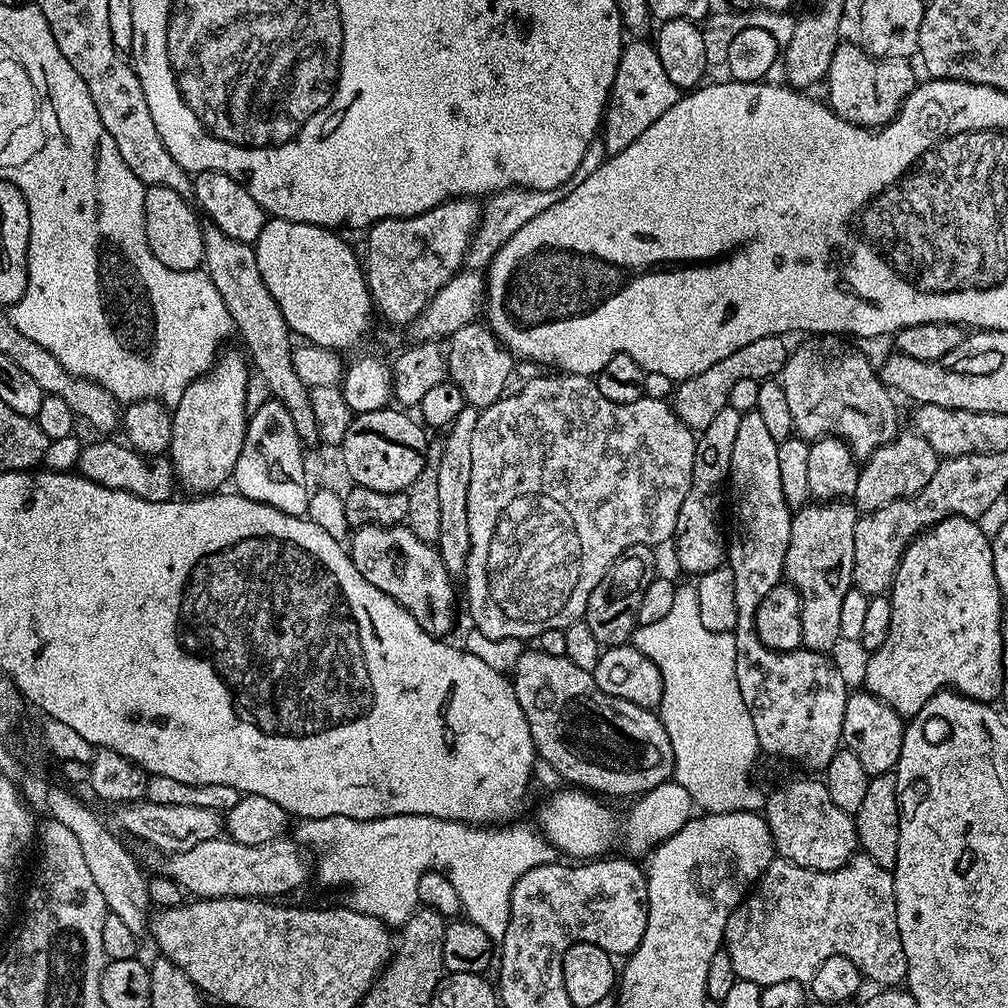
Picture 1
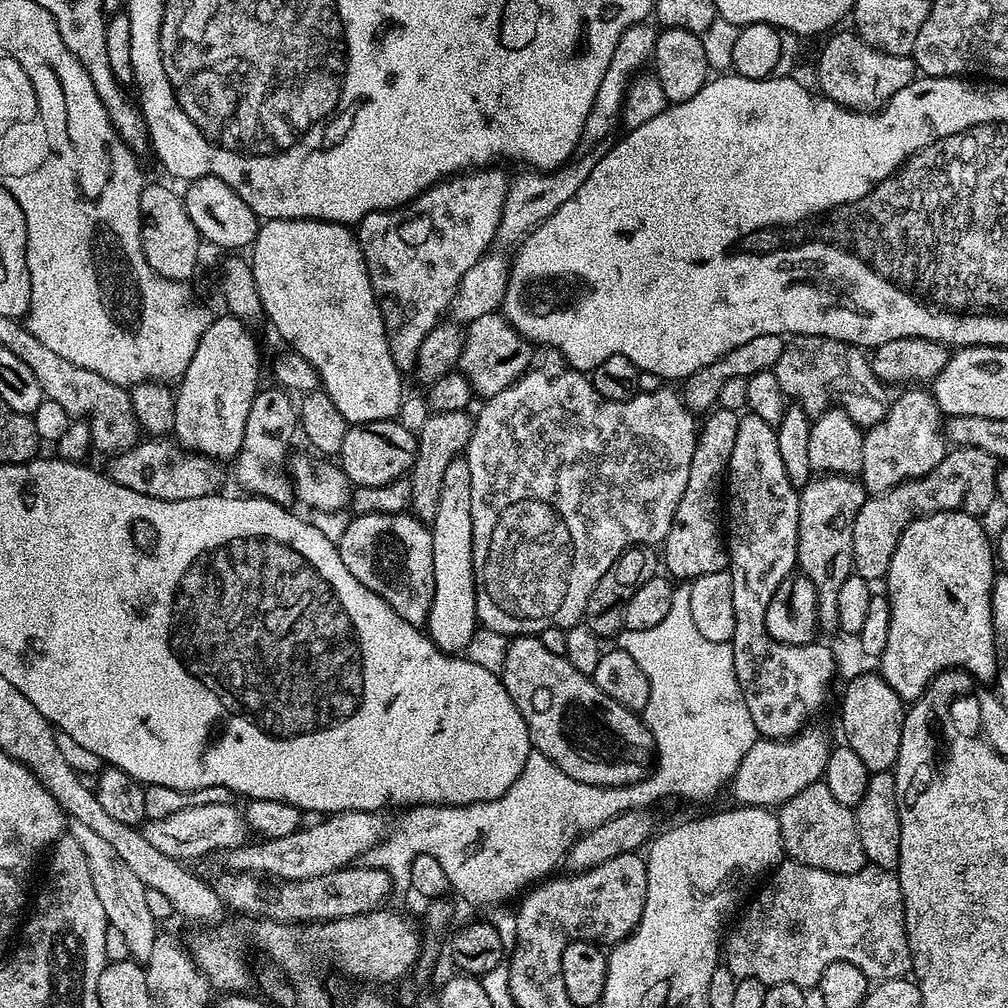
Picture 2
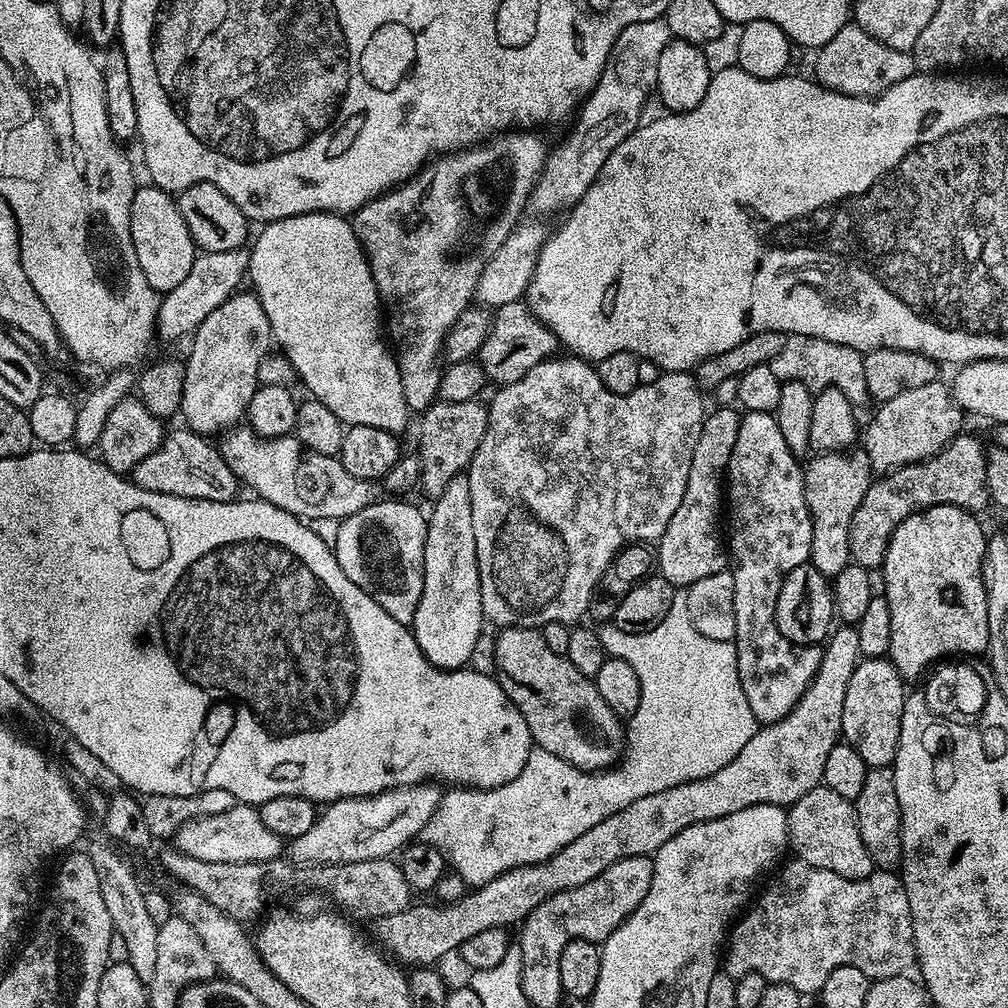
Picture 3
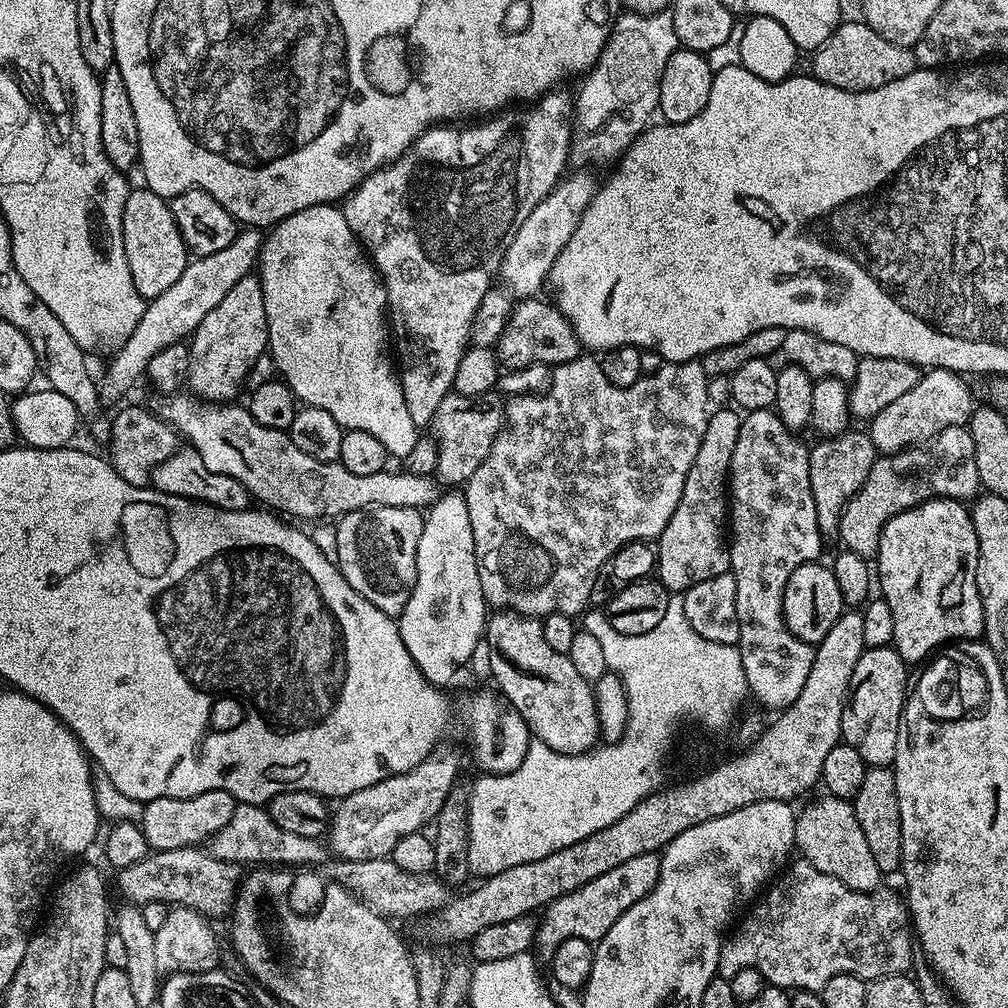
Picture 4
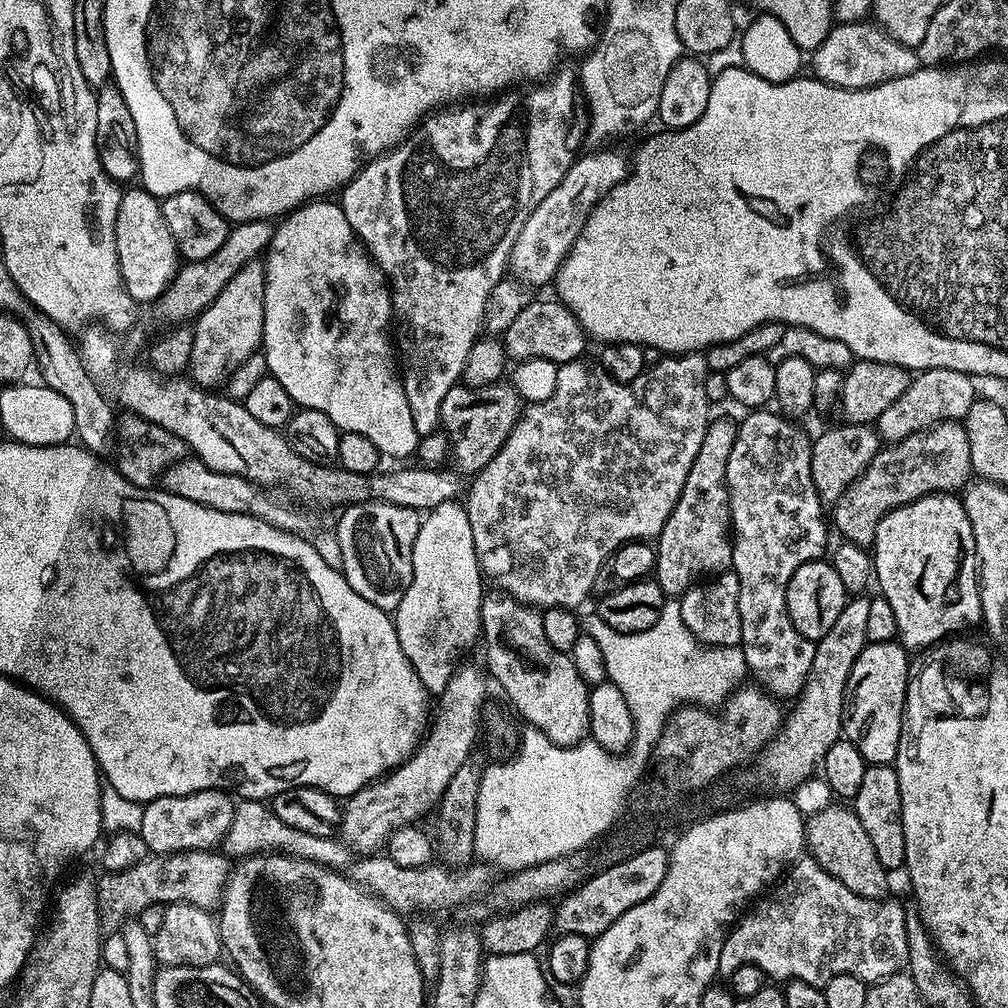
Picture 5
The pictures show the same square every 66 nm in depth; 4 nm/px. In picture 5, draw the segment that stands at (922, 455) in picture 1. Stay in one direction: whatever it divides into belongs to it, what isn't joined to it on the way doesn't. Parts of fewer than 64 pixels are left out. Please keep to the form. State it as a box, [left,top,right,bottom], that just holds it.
[875,368,978,442]

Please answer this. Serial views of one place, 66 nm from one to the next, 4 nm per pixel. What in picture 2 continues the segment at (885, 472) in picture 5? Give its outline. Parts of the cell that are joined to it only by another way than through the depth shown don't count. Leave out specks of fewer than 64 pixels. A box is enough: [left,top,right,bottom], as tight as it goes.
[852,447,1000,582]

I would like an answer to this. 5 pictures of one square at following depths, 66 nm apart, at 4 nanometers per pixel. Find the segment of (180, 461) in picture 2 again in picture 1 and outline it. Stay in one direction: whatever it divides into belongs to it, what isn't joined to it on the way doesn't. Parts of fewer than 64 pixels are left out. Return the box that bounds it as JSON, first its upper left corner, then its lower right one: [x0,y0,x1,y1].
[79,438,177,502]

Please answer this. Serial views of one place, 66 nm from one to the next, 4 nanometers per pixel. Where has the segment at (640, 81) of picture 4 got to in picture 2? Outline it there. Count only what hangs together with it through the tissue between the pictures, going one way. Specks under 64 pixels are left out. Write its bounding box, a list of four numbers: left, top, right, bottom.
[495,23,657,246]

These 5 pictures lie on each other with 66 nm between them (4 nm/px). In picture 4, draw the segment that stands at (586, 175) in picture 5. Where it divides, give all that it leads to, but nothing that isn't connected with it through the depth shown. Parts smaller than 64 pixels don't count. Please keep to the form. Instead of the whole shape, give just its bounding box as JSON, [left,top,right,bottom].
[499,170,598,300]

